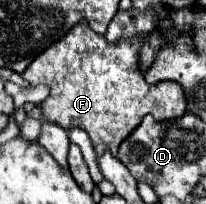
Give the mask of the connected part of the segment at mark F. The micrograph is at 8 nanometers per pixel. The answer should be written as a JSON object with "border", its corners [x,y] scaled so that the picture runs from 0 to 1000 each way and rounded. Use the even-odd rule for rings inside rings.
{"border":[[[383,103],[306,191],[170,279],[112,348],[112,377],[150,417],[218,407],[248,426],[248,466],[199,505],[218,583],[306,632],[413,632],[471,760],[490,760],[519,711],[578,721],[587,691],[675,623],[714,554],[762,593],[820,593],[888,574],[908,544],[888,436],[869,436],[850,397],[782,397],[772,417],[714,417],[714,397],[694,397],[675,260],[714,191],[723,162],[694,162],[675,181],[519,211],[519,191],[461,162],[422,103]]]}

